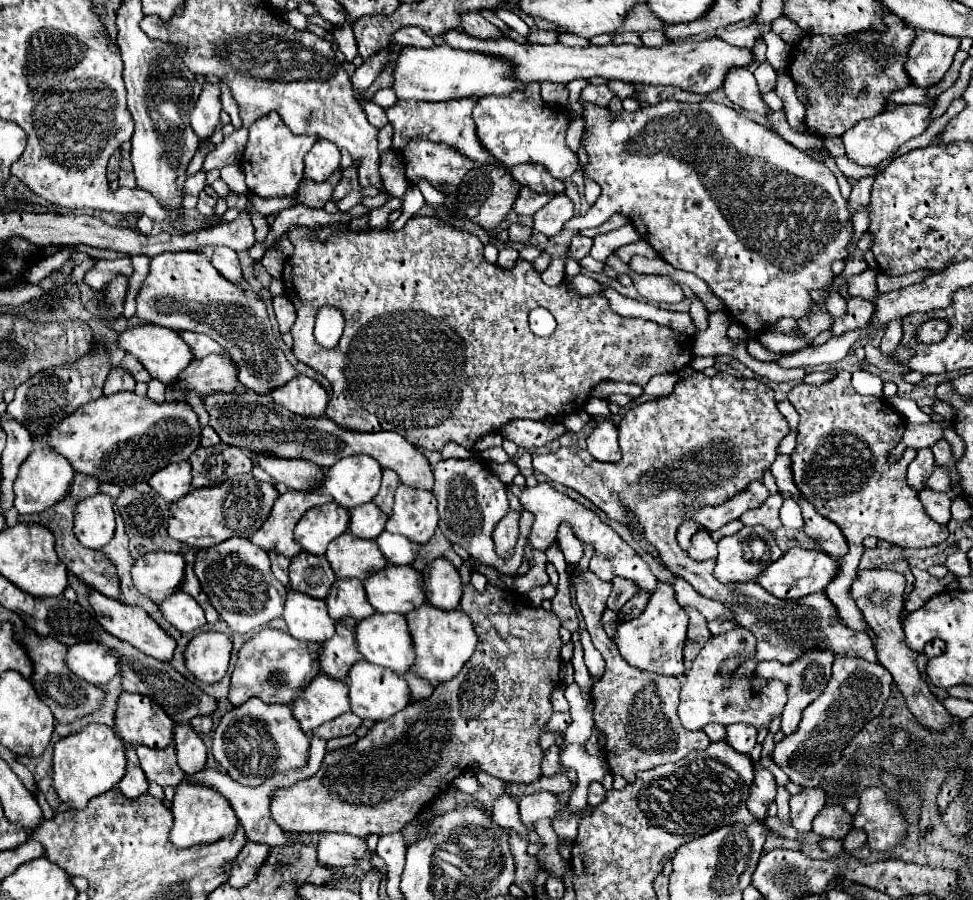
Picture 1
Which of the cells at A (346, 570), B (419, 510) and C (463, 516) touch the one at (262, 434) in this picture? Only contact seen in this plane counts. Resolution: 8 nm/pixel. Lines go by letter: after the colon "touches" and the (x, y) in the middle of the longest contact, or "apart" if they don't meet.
A: apart
B: touches (415, 487)
C: touches (433, 478)

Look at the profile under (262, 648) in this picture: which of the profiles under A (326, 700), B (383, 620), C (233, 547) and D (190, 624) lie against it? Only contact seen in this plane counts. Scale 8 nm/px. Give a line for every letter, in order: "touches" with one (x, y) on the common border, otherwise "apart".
A: touches (305, 687)
B: apart
C: touches (258, 628)
D: apart

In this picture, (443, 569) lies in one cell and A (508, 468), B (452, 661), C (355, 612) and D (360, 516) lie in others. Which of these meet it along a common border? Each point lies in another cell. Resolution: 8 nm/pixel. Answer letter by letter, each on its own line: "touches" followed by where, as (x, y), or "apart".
A: apart
B: touches (439, 607)
C: apart
D: apart

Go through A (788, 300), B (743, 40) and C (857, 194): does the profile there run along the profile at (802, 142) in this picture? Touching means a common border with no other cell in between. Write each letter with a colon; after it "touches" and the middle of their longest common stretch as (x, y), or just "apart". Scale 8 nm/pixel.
A: touches (786, 140)
B: apart
C: apart

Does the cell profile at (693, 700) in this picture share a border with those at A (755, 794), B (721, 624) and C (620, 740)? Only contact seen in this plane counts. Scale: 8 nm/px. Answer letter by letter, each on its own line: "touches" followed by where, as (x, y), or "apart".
A: apart
B: touches (724, 632)
C: touches (678, 714)

